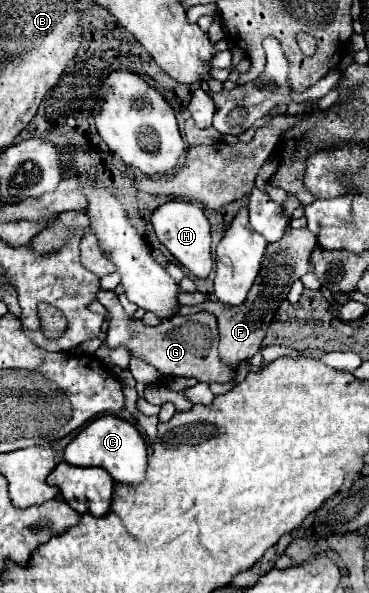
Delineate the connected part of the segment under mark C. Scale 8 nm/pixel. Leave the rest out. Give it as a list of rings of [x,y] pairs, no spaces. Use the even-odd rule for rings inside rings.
[[[102,415],[90,421],[70,441],[70,445],[64,449],[64,461],[78,467],[102,467],[118,483],[138,485],[146,473],[146,443],[132,423],[116,415]]]

